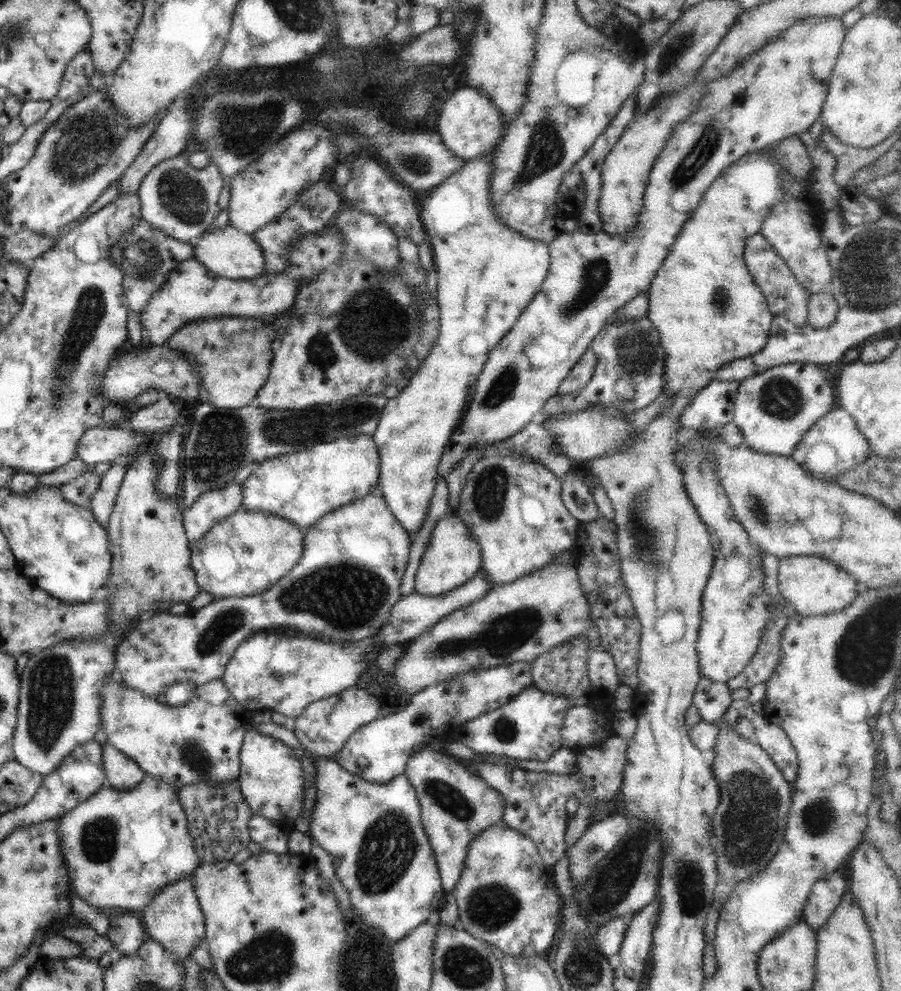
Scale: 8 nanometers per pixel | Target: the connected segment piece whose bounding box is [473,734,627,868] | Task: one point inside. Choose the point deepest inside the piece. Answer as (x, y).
(535, 802)

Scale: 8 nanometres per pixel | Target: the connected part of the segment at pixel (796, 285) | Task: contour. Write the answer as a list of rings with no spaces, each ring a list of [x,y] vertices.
[[[759,233],[746,240],[743,252],[744,262],[754,284],[760,288],[773,315],[780,315],[792,324],[800,326],[807,323],[810,293],[796,280],[790,267],[782,260],[776,249]]]

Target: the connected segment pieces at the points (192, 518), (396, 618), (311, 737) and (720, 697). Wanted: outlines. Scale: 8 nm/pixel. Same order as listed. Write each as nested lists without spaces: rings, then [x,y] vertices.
[[[232,482],[220,490],[205,492],[186,510],[179,508],[190,544],[199,541],[214,524],[242,508],[242,497],[243,486]]]
[[[480,570],[471,580],[468,580],[465,584],[462,584],[454,591],[450,591],[444,595],[438,596],[424,596],[414,592],[413,594],[402,595],[402,598],[398,600],[394,610],[392,610],[392,616],[390,616],[389,623],[382,627],[378,634],[376,634],[375,640],[378,643],[384,643],[384,645],[398,645],[399,643],[409,643],[418,639],[424,632],[427,632],[430,627],[433,627],[444,616],[450,615],[452,612],[459,610],[460,608],[469,606],[475,601],[481,600],[484,595],[488,594],[492,590],[492,583],[490,578],[486,577],[486,573]]]
[[[356,684],[337,695],[308,704],[302,716],[298,716],[298,720],[295,720],[291,728],[304,748],[317,756],[323,756],[324,759],[333,759],[356,730],[378,719],[380,708],[382,708],[380,701]]]
[[[702,676],[693,696],[694,708],[698,710],[701,721],[721,722],[733,701],[731,693],[726,682],[714,682]]]

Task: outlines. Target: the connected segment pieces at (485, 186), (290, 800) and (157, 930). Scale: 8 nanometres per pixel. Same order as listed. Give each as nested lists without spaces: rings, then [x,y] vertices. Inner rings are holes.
[[[494,148],[491,151],[480,160],[466,162],[466,166],[458,170],[458,174],[452,174],[442,183],[433,186],[428,198],[422,202],[420,211],[438,270],[436,300],[439,304],[439,337],[422,366],[410,377],[406,388],[398,396],[388,399],[372,434],[381,460],[378,492],[407,532],[419,531],[426,518],[430,499],[436,488],[437,468],[444,454],[444,447],[450,442],[453,430],[460,423],[460,416],[465,413],[470,386],[475,384],[482,373],[489,352],[514,326],[527,304],[540,290],[549,271],[548,245],[512,232],[510,228],[500,224],[494,212],[489,197],[489,180],[492,175],[492,157],[497,150]]]
[[[253,727],[246,731],[241,748],[238,778],[241,795],[254,815],[273,820],[290,834],[293,830],[293,822],[305,811],[303,804],[305,776],[297,754],[290,745],[273,736],[258,732]]]
[[[193,876],[162,888],[154,900],[142,909],[141,922],[149,938],[157,940],[167,951],[173,952],[179,963],[183,964],[185,958],[191,956],[190,952],[196,944],[205,937],[205,918],[194,890]]]

